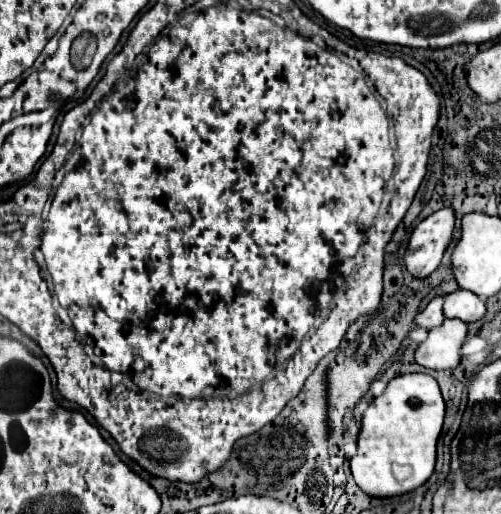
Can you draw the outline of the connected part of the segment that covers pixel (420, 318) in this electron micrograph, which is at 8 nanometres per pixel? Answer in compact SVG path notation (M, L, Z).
M434 296L428 306L416 314L414 322L418 326L424 326L424 328L434 328L434 326L442 326L444 322L444 312L442 312L442 302L444 298L442 296Z

